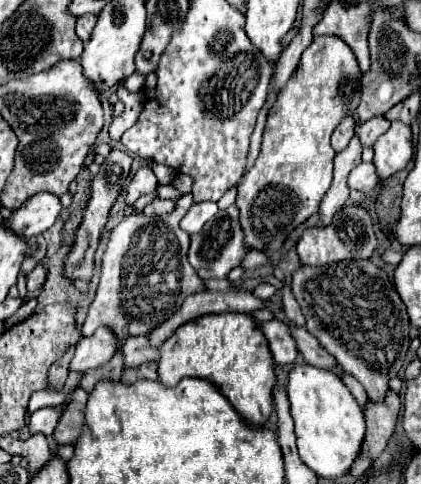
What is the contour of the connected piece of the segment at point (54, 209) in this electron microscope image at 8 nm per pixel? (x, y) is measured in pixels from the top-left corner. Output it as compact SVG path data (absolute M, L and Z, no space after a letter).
M37 193L25 201L7 221L15 233L35 237L45 233L61 215L61 201L53 193Z

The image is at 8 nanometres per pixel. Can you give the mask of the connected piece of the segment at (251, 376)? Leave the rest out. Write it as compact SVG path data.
M217 313L217 315L203 315L193 321L181 325L161 347L159 347L159 381L167 387L175 387L183 377L203 377L215 383L231 405L239 411L239 415L249 421L251 425L267 423L273 411L273 387L277 383L275 375L275 361L269 353L269 343L261 337L261 327L255 323L251 315L245 313Z

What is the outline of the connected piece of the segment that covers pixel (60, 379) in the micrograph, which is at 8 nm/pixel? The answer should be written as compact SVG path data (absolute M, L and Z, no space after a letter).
M73 345L73 347L69 347L69 349L65 351L65 355L63 355L61 359L57 359L57 361L53 363L53 367L49 369L49 381L57 387L57 391L61 391L61 389L63 389L63 385L65 385L67 369L69 369L69 361L71 361L73 353L75 353L75 345Z

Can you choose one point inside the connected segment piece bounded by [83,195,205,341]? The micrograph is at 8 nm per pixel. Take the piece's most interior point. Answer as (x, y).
(146, 275)

